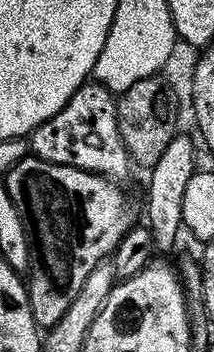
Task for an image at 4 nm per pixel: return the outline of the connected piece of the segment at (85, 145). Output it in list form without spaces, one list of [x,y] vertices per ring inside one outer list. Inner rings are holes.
[[[84,83],[69,103],[53,115],[50,123],[33,130],[29,135],[29,149],[43,161],[100,173],[116,183],[123,183],[133,170],[131,156],[121,139],[117,123],[116,94],[98,83]]]

